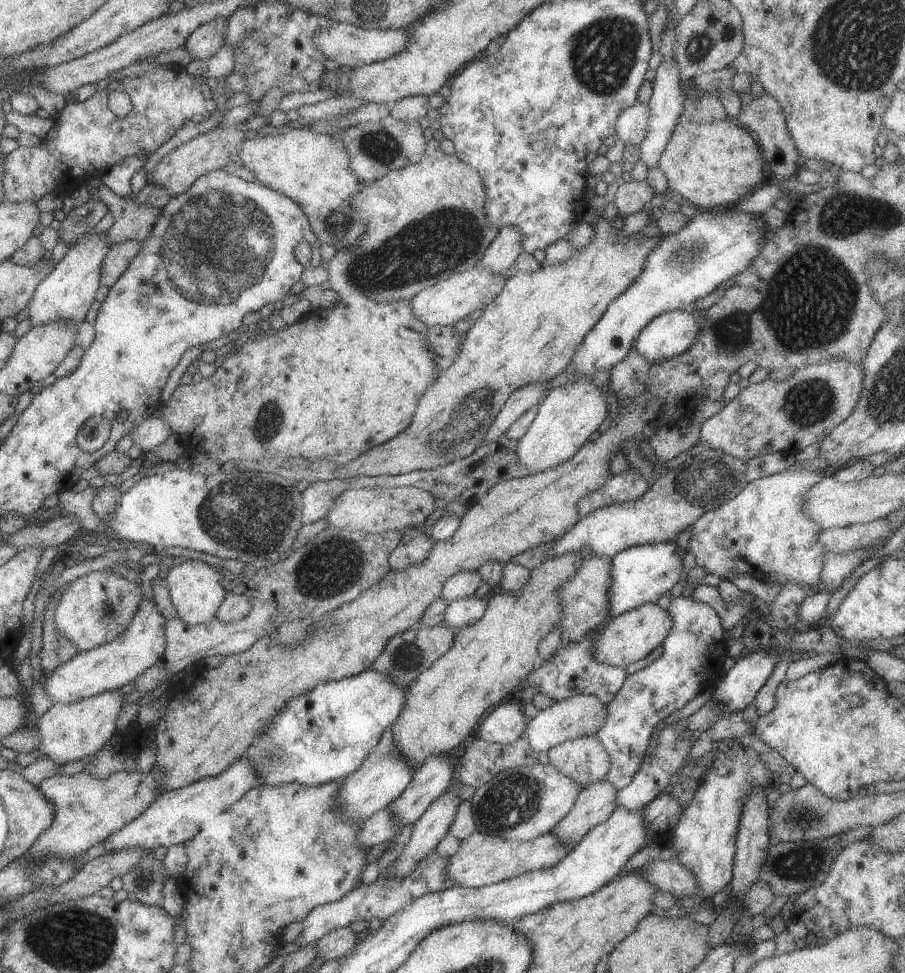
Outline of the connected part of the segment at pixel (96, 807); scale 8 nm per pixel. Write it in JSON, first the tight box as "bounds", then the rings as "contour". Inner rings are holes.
{"bounds":[21,767,165,863],"contour":[[[152,767],[146,773],[140,770],[116,771],[100,778],[84,770],[74,775],[48,777],[36,785],[43,795],[55,804],[55,815],[49,829],[21,857],[25,863],[37,863],[42,856],[60,855],[65,859],[80,856],[98,842],[106,841],[124,825],[139,817],[162,793],[161,781],[165,774],[160,767]]]}

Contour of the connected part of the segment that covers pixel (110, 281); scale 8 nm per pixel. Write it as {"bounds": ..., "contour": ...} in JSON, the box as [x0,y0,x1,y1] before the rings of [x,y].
{"bounds":[101,240,142,287],"contour":[[[129,240],[123,243],[113,243],[103,260],[101,268],[101,284],[111,287],[128,270],[128,265],[140,252],[142,243]]]}

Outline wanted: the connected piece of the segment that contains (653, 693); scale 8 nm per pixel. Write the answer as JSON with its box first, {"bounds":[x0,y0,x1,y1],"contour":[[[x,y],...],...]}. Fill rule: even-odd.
{"bounds":[596,592,726,789],"contour":[[[686,592],[672,599],[667,611],[672,617],[673,629],[661,644],[663,653],[646,668],[625,678],[622,688],[607,704],[607,719],[596,734],[611,756],[611,769],[604,779],[618,789],[627,787],[636,776],[656,725],[704,692],[713,669],[722,668],[720,656],[726,658],[725,628],[720,615],[709,604],[699,603]],[[706,652],[718,652],[718,658],[714,660],[714,656],[710,658]],[[704,660],[708,660],[706,664],[711,664],[712,670]]]}

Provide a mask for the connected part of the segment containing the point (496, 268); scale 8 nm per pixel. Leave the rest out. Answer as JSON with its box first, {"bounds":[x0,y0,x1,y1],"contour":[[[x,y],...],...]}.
{"bounds":[476,227,523,273],"contour":[[[502,227],[476,267],[490,269],[493,273],[506,271],[516,264],[523,251],[522,241],[523,234],[518,227]]]}

